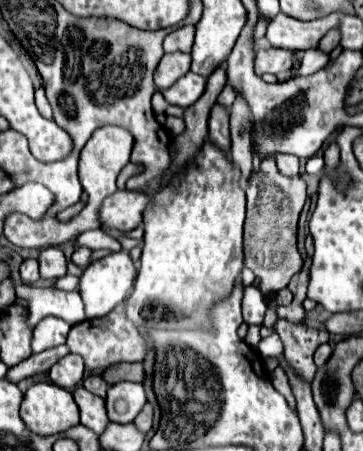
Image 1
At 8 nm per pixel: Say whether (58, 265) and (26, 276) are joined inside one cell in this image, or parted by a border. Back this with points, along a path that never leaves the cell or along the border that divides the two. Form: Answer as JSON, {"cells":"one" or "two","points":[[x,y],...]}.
{"cells":"two","points":[[38,258],[40,266],[40,277]]}

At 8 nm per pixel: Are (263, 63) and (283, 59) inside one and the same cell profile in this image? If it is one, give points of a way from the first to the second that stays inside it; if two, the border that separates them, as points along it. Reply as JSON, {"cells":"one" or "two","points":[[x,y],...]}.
{"cells":"one","points":[[272,57]]}

